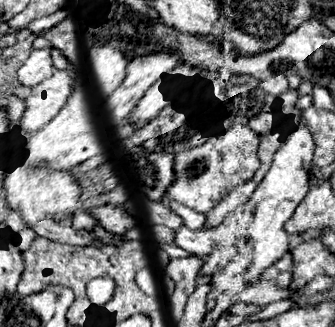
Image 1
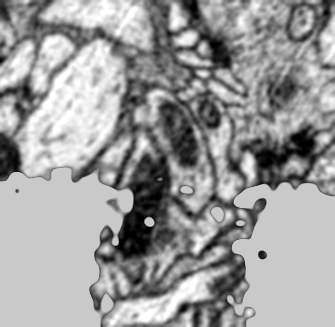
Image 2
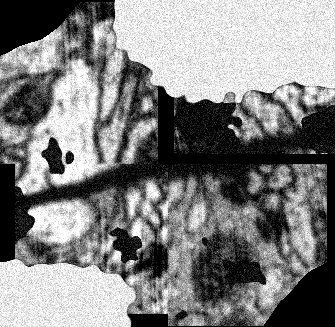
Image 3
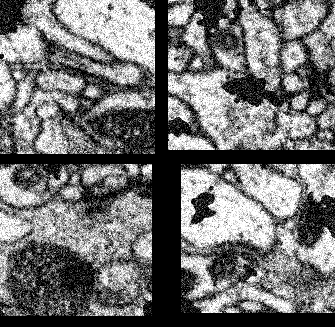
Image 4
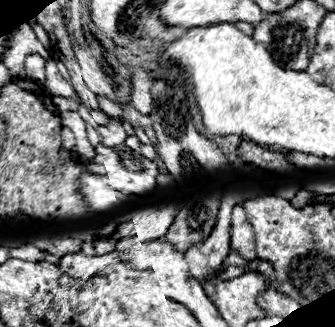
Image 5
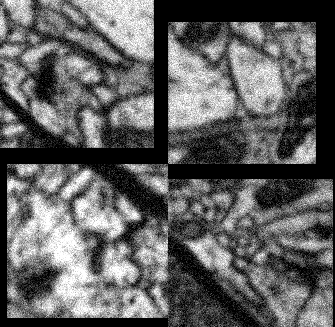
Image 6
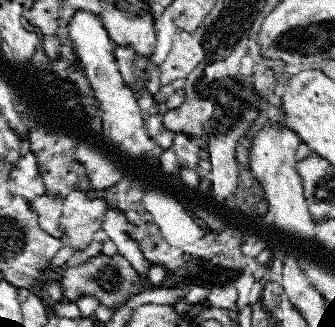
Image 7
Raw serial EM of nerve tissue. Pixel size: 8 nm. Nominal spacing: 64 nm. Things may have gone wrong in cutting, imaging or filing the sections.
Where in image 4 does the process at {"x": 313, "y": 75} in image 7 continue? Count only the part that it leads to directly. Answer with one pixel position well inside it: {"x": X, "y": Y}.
{"x": 279, "y": 196}

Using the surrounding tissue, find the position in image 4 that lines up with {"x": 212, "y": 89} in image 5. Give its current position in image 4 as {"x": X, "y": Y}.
{"x": 208, "y": 223}

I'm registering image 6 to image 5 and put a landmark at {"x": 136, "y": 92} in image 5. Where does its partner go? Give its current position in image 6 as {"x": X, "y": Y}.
{"x": 248, "y": 183}

